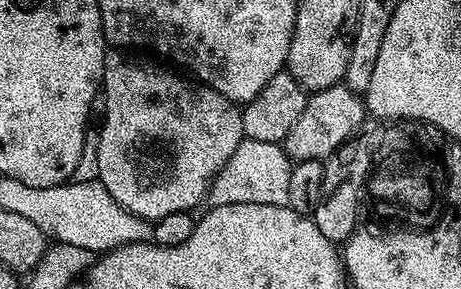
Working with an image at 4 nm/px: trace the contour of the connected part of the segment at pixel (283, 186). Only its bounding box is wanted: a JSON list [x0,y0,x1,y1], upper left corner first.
[206,139,294,206]

